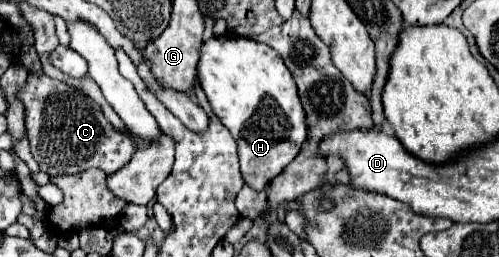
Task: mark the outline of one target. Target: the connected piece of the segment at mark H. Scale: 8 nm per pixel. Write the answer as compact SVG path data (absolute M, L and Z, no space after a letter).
M212 37L200 49L198 81L212 111L238 143L244 181L252 189L264 189L298 155L306 141L306 115L282 57L252 37Z

